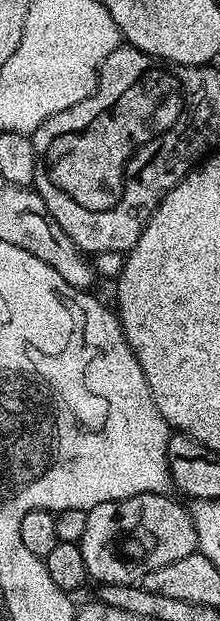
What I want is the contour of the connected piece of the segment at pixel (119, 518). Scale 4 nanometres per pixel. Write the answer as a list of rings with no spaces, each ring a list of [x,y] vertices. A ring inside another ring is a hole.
[[[138,494],[132,498],[97,504],[87,511],[85,536],[78,542],[85,556],[88,579],[112,586],[133,586],[144,576],[173,560],[185,560],[196,553],[197,532],[186,505],[174,502],[167,494]]]

